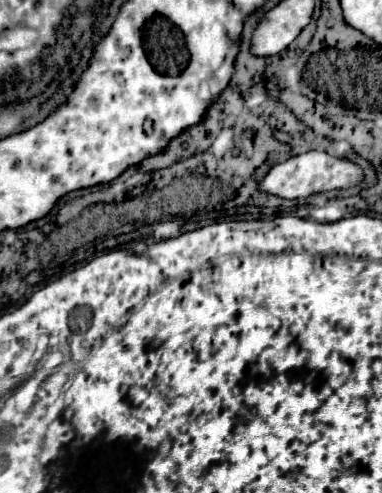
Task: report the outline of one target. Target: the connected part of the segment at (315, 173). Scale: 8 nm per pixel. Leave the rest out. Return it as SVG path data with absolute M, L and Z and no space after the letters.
M307 151L295 157L289 157L283 163L273 165L267 175L257 183L259 191L269 193L269 195L277 195L283 199L301 199L301 197L309 197L313 193L319 191L331 191L331 189L343 189L343 187L351 187L357 185L361 181L361 169L347 161L347 159L337 159L331 157L323 151Z

